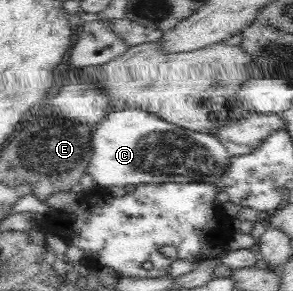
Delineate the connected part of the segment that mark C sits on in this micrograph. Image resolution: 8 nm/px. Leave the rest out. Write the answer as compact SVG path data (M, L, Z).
M139 109L110 111L94 127L91 140L91 156L86 173L92 177L96 190L105 192L108 187L126 187L142 183L209 183L219 181L229 164L227 149L212 135L172 125L152 113Z

